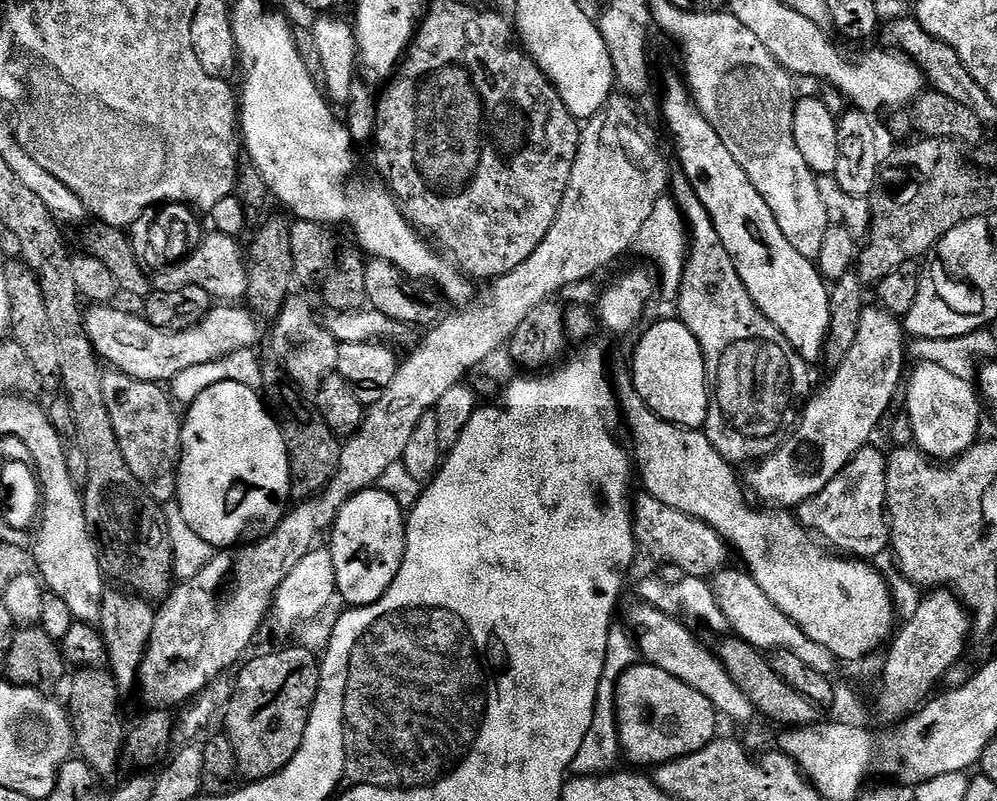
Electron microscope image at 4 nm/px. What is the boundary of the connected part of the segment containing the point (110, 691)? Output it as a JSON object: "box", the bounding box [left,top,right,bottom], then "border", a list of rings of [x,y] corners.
{"box":[69,667,127,777],"border":[[[103,667],[79,669],[70,686],[69,716],[72,719],[73,741],[79,757],[99,777],[112,775],[122,760],[127,739],[120,716],[120,690],[117,677]]]}

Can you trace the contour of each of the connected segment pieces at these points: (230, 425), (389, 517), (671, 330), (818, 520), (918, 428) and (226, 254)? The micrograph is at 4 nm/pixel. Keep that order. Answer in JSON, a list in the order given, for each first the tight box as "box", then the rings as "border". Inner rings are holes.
[{"box":[175,382,292,550],"border":[[[218,382],[218,386],[210,386],[210,390],[198,394],[196,401],[187,405],[186,411],[182,416],[180,425],[180,473],[178,474],[175,503],[180,505],[182,518],[186,518],[190,530],[195,530],[201,538],[206,538],[206,542],[210,542],[213,549],[216,550],[227,550],[239,545],[241,542],[252,542],[271,532],[273,528],[279,526],[280,521],[284,519],[290,508],[288,500],[290,501],[292,496],[292,475],[290,474],[286,442],[277,417],[270,411],[267,403],[264,405],[260,401],[260,395],[261,393],[257,389],[247,388],[238,382]]]},{"box":[328,486,407,607],"border":[[[373,486],[367,488],[365,491],[360,491],[350,498],[346,503],[343,504],[342,510],[336,515],[336,520],[330,530],[330,537],[332,536],[331,542],[328,542],[328,549],[331,554],[331,560],[334,562],[336,589],[341,601],[344,600],[349,607],[360,607],[362,605],[372,605],[376,601],[380,601],[382,595],[388,592],[390,586],[394,582],[394,578],[397,577],[398,570],[401,569],[402,562],[405,560],[405,538],[407,536],[407,523],[406,514],[404,509],[385,491],[382,491],[379,487]]]},{"box":[630,318,710,429],"border":[[[679,318],[660,320],[645,330],[632,352],[630,375],[642,402],[646,402],[654,414],[680,428],[703,429],[708,421],[710,399],[708,371],[698,338],[690,334]]]},{"box":[796,445,889,560],"border":[[[873,445],[860,450],[818,495],[800,504],[796,510],[800,524],[811,533],[820,534],[829,547],[850,558],[873,560],[889,549],[887,459],[887,455]]]},{"box":[906,362,981,462],"border":[[[920,362],[915,367],[906,380],[906,415],[913,430],[915,447],[920,447],[921,453],[932,456],[937,462],[953,461],[975,444],[980,436],[981,397],[969,381],[954,378],[954,374],[942,370],[942,366]]]},{"box":[151,230,248,302],"border":[[[212,230],[209,236],[200,245],[193,247],[183,258],[175,264],[169,264],[161,272],[155,273],[151,277],[153,289],[157,292],[169,292],[170,290],[182,290],[182,286],[202,286],[206,294],[212,296],[216,302],[240,302],[248,294],[248,264],[240,257],[240,240],[235,236],[227,236],[224,233]]]}]

